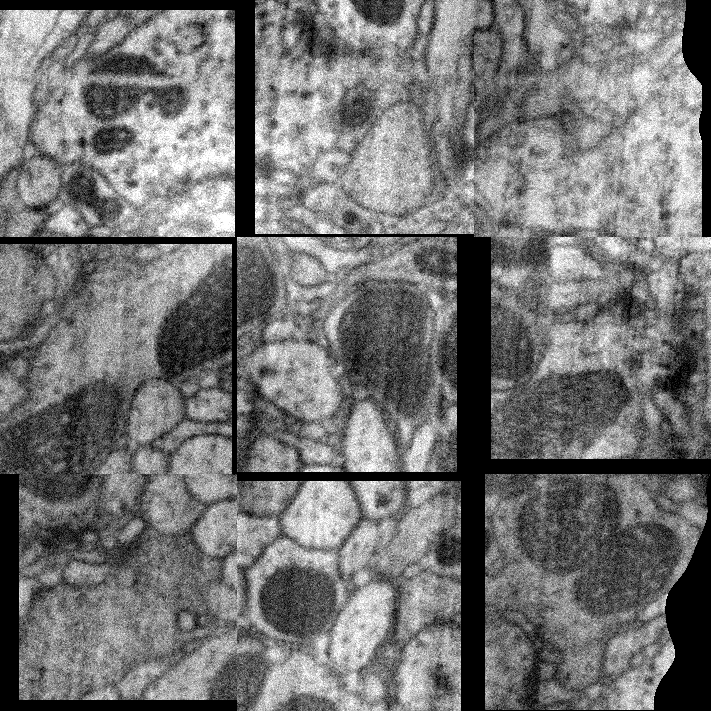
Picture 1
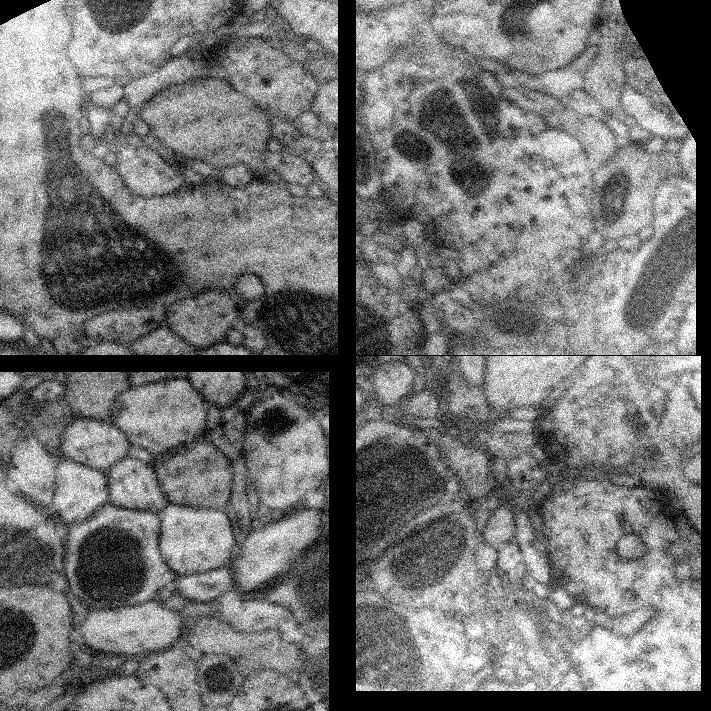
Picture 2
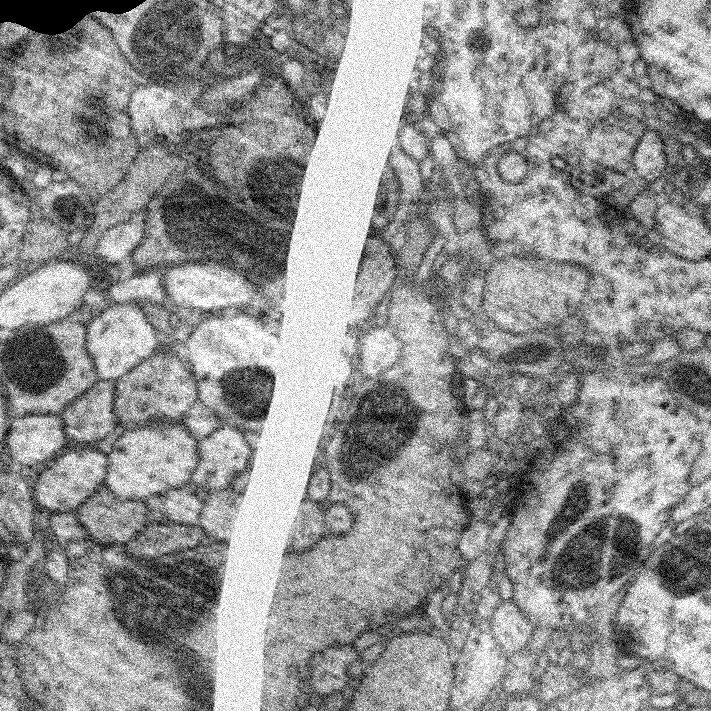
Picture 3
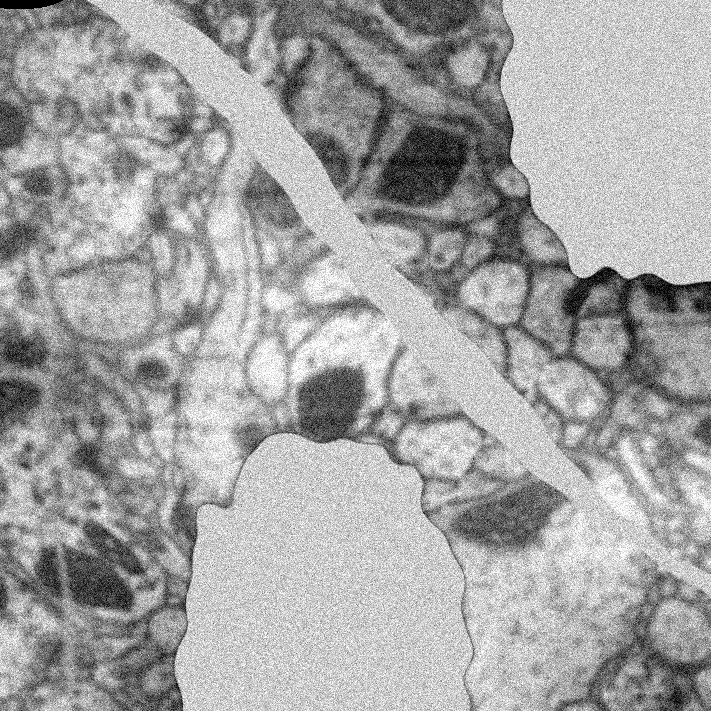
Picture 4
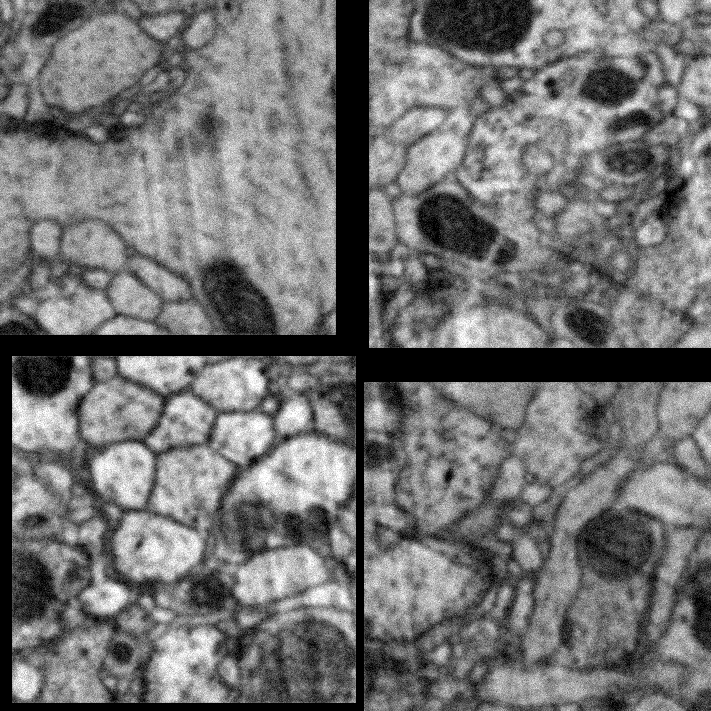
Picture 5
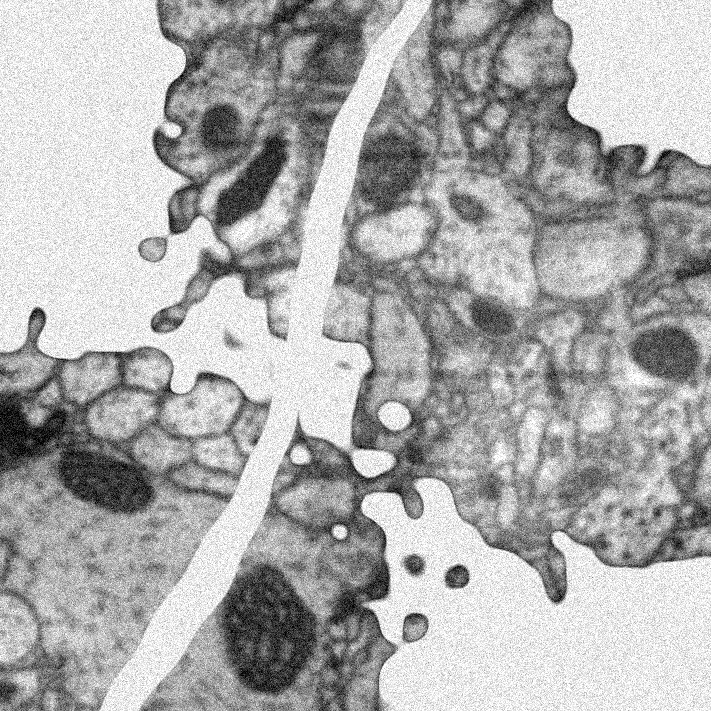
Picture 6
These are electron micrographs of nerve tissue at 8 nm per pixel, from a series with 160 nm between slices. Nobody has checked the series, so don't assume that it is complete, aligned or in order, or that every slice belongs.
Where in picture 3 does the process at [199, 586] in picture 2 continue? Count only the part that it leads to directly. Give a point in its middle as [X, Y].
[139, 288]

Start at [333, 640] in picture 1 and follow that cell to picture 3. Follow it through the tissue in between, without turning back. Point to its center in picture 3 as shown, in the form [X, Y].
[49, 294]

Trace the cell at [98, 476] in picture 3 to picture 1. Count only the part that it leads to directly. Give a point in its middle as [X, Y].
[223, 527]

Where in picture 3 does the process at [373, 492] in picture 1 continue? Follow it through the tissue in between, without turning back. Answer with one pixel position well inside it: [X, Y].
[202, 287]

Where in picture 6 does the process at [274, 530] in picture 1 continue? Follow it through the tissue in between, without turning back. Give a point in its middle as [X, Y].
[151, 365]

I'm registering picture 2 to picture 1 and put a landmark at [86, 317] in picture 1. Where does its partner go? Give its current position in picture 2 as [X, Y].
[249, 219]

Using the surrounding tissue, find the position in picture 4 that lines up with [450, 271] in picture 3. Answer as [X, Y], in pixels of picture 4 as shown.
[196, 271]

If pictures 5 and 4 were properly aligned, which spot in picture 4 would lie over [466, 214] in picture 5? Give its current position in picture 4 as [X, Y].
[7, 416]

